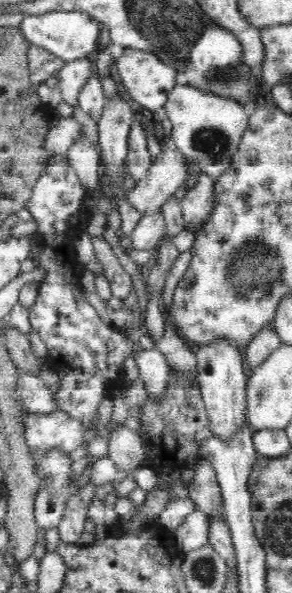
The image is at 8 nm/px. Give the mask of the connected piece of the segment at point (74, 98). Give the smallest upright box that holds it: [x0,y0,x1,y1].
[56,58,92,107]

